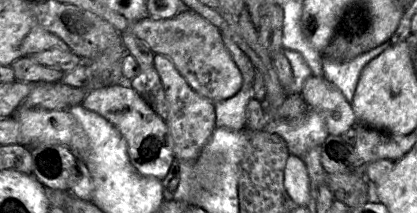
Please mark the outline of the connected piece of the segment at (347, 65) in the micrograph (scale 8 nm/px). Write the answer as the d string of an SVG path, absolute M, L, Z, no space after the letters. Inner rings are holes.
M386 41L368 52L346 61L337 61L323 57L323 76L332 83L343 94L347 102L351 104L364 67L391 45L393 45L392 42Z

